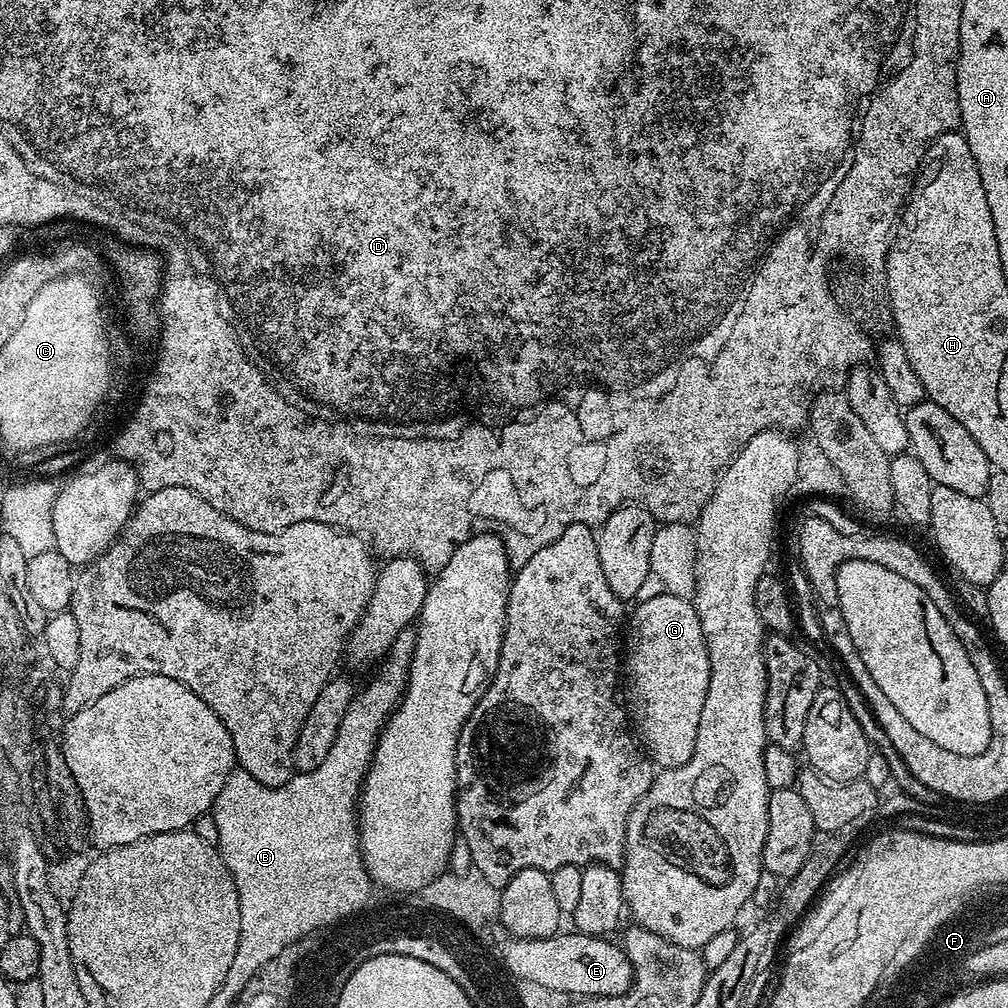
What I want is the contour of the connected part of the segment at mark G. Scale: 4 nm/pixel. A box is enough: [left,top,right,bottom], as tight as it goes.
[622,591,710,769]

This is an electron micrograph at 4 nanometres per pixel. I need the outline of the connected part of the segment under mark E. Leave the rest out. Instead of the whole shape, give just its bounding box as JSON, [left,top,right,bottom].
[505,930,634,998]

